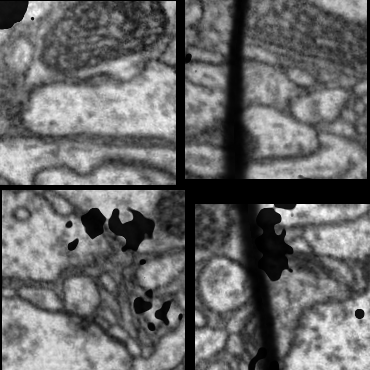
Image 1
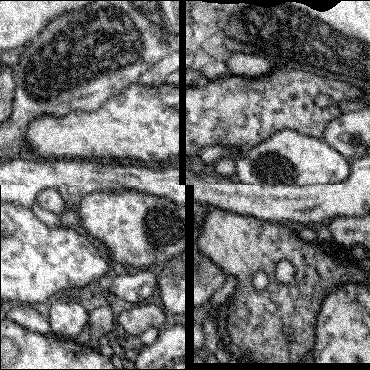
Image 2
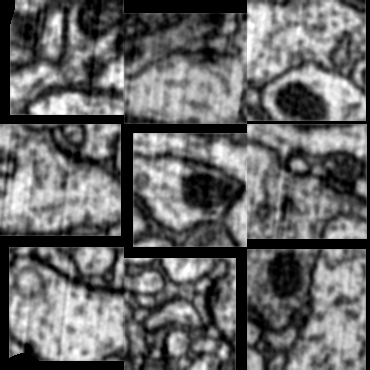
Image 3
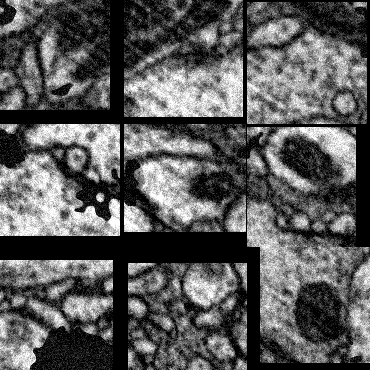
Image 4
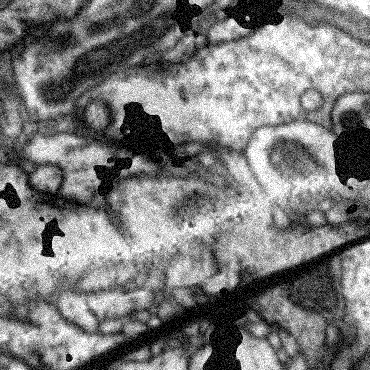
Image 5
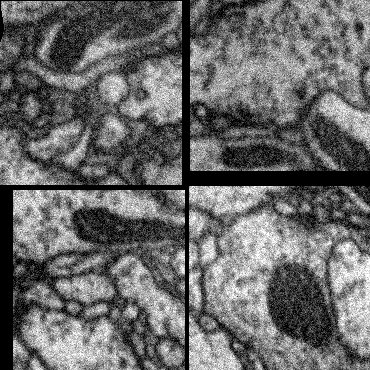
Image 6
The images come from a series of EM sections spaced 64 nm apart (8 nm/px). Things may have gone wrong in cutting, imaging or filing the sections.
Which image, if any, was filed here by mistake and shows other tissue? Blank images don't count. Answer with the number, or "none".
none

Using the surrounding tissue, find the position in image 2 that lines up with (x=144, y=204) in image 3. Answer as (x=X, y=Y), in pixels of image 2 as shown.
(x=112, y=245)

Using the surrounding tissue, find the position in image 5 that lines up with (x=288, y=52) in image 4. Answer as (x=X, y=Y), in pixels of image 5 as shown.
(x=252, y=48)

